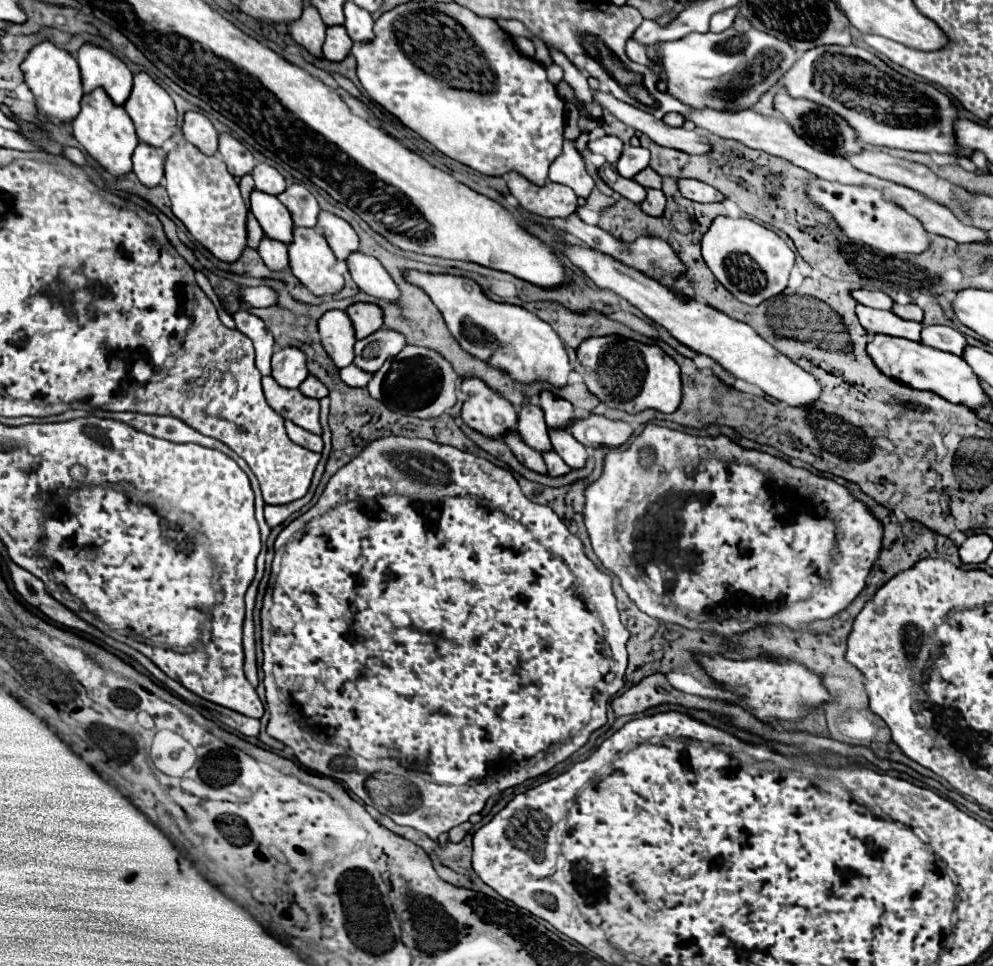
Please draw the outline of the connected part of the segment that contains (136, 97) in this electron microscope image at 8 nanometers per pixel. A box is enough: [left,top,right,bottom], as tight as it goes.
[123,72,177,148]

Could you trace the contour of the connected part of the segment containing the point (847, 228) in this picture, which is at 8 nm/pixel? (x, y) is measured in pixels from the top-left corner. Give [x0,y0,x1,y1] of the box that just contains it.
[805,178,933,256]

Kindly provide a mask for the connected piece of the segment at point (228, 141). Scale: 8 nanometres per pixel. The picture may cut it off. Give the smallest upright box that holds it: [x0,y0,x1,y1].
[219,134,257,178]

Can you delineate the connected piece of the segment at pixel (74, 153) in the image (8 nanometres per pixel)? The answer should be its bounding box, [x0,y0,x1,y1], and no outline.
[63,146,86,166]

